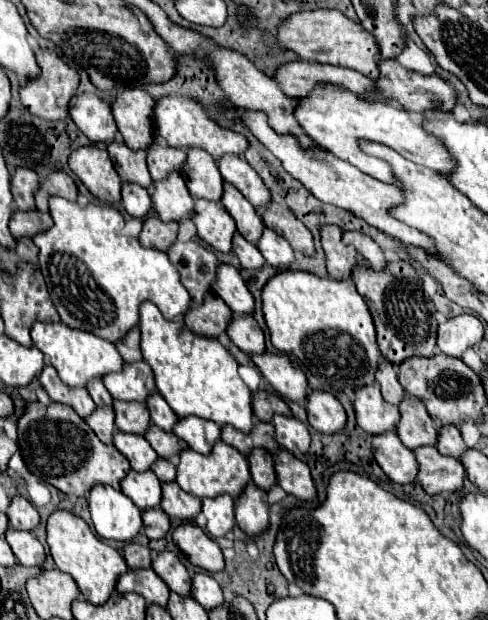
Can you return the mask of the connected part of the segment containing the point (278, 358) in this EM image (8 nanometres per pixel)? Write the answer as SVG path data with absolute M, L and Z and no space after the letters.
M262 353L252 355L252 361L260 369L262 377L270 383L270 387L282 395L284 399L290 399L292 403L306 405L308 399L308 379L300 367L296 367L288 355L280 353Z

